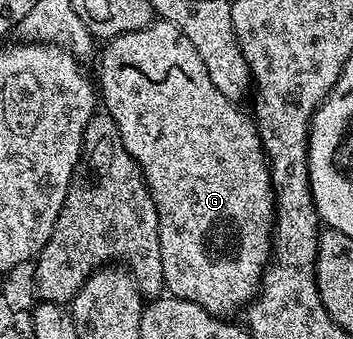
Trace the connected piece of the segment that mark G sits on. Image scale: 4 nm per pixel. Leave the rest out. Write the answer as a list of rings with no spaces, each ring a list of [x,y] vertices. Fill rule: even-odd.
[[[161,19],[150,22],[148,27],[140,31],[128,31],[119,37],[111,37],[101,46],[98,61],[97,84],[100,86],[100,101],[104,104],[105,112],[116,123],[120,139],[132,155],[132,159],[140,167],[142,178],[150,188],[154,206],[158,212],[158,238],[160,239],[160,259],[164,263],[165,292],[172,297],[179,297],[185,301],[196,303],[204,307],[213,317],[223,319],[233,318],[233,313],[241,314],[254,300],[258,286],[262,284],[262,275],[272,256],[272,234],[274,232],[274,185],[270,182],[270,166],[266,153],[262,150],[262,140],[258,134],[258,127],[249,116],[246,117],[238,110],[239,106],[229,97],[220,95],[216,87],[212,87],[212,79],[208,79],[208,67],[204,67],[204,59],[200,59],[196,47],[192,47],[188,35],[180,31],[172,23]]]

